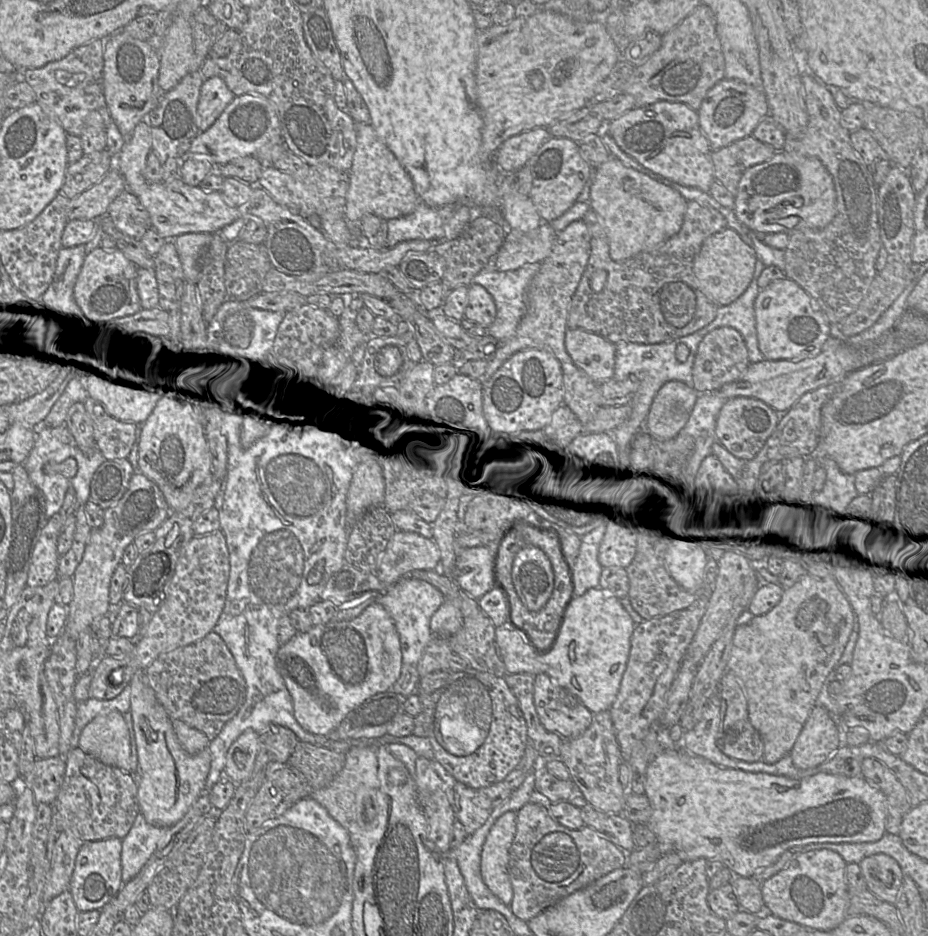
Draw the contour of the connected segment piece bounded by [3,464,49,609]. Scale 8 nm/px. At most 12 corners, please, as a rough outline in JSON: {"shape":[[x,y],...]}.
{"shape":[[23,464],[12,470],[13,534],[3,601],[27,587],[33,548],[46,526],[46,499]]}

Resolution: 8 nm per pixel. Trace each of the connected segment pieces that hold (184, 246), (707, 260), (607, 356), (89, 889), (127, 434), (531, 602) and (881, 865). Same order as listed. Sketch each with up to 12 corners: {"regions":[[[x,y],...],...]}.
{"regions":[[[212,234],[174,239],[187,281],[197,283],[200,258]],[[731,228],[709,236],[693,265],[718,307],[749,286],[755,249]],[[567,329],[565,347],[594,383],[614,378],[615,344]],[[122,839],[83,843],[69,886],[78,911],[123,887]],[[98,402],[82,404],[99,450],[108,460],[127,458],[139,424],[114,418]],[[528,545],[512,566],[515,590],[528,610],[551,596],[546,554]],[[886,854],[859,867],[868,890],[894,905],[904,877]]]}

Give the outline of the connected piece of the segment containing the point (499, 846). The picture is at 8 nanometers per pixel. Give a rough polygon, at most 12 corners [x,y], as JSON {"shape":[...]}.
{"shape":[[517,813],[492,825],[481,851],[481,876],[504,904],[513,899],[509,849]]}

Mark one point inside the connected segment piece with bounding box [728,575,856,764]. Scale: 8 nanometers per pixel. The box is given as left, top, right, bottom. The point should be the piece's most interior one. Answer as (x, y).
(782, 658)

